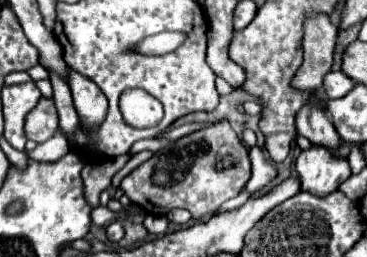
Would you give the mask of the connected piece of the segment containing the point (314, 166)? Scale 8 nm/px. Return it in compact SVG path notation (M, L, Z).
M312 146L310 150L300 152L296 158L296 172L302 192L326 198L350 176L350 166L346 160L334 160L326 148Z

